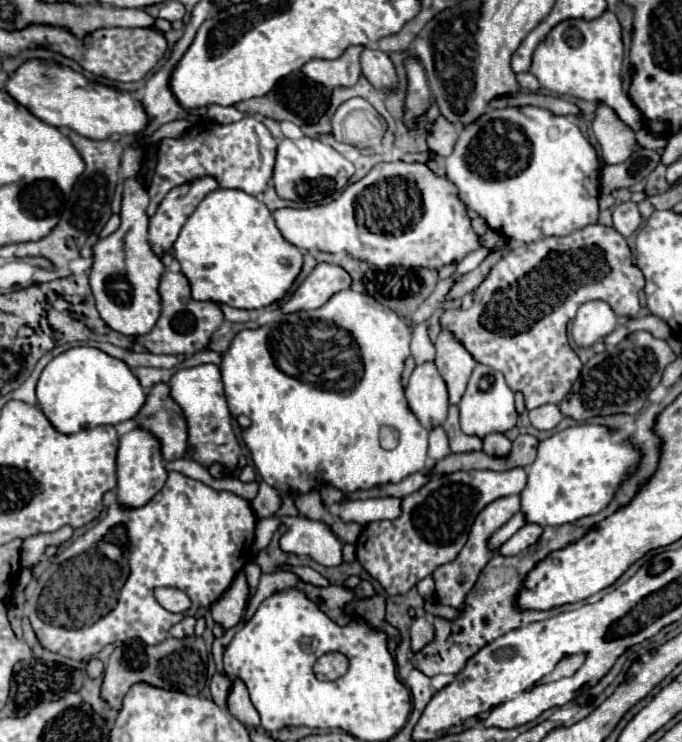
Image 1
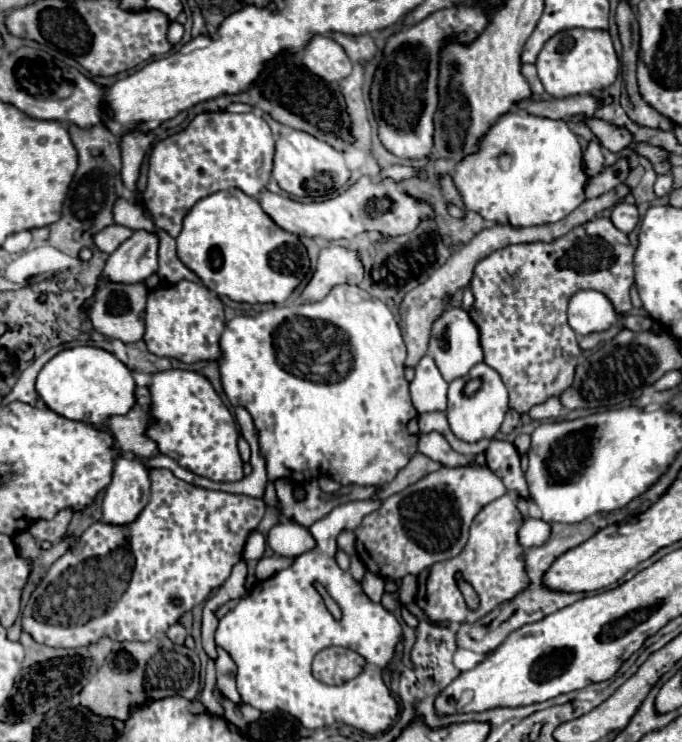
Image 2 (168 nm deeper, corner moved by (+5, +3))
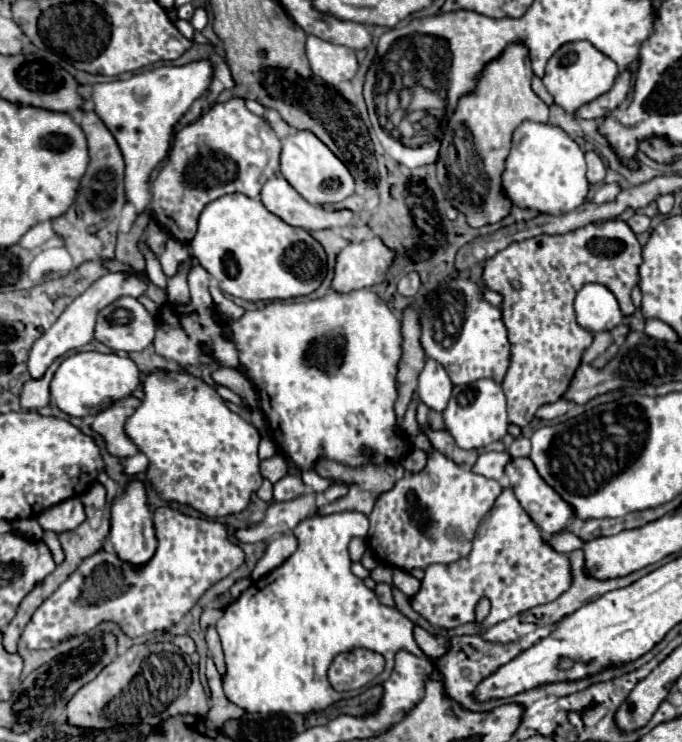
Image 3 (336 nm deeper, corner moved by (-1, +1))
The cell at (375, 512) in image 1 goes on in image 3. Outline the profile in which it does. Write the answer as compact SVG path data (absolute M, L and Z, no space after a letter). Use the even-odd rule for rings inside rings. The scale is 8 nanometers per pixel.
M342 512L342 514L330 514L330 516L308 516L304 518L304 522L300 522L294 530L294 536L298 540L298 548L296 552L284 560L282 566L278 566L274 572L270 572L266 576L266 582L264 578L258 580L258 582L252 582L248 590L244 590L226 610L224 610L224 616L216 622L216 630L220 634L220 642L222 642L222 650L224 650L224 658L226 658L226 676L222 678L222 684L224 684L224 692L226 692L226 698L230 702L234 702L236 706L244 708L246 712L260 712L260 714L270 714L270 712L296 712L296 714L306 714L306 712L316 712L316 710L324 710L328 708L330 704L346 698L346 696L356 696L358 692L362 690L356 690L356 692L336 692L330 682L328 682L328 666L332 664L334 656L340 654L340 652L348 652L348 650L354 650L354 648L368 648L368 650L374 650L378 654L382 654L386 658L386 668L384 672L376 678L376 684L382 682L382 678L388 678L392 668L394 668L394 656L398 650L406 650L406 652L412 652L416 656L422 656L422 650L416 646L414 638L412 638L412 630L414 630L414 624L402 614L398 612L396 608L390 608L390 606L384 606L378 602L376 594L366 588L366 584L356 578L350 570L350 556L348 556L348 542L354 538L354 536L366 536L368 534L368 518L360 512ZM254 642L254 644L252 644ZM258 646L258 648L256 648ZM258 650L258 652L256 652ZM262 672L268 672L266 678L262 678Z

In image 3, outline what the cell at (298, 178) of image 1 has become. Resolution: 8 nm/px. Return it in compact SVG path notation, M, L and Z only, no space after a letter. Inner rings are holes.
M292 132L288 138L284 138L280 172L310 204L338 204L354 192L354 178L350 176L348 168L312 132Z

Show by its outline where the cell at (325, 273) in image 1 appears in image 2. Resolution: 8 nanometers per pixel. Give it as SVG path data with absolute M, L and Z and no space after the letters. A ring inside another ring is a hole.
M342 246L322 248L318 256L318 266L300 294L302 302L322 300L338 284L360 284L362 280L362 262L358 256Z

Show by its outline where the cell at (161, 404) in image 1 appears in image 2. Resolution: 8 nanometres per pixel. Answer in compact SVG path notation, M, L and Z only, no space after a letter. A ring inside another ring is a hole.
M148 386L136 388L136 404L124 416L112 416L108 426L124 452L132 452L140 458L150 458L158 454L158 444L146 436L146 430L154 426L150 416L150 390Z

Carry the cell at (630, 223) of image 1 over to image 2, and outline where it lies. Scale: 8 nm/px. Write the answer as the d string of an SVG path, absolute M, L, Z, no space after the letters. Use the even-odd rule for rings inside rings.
M618 202L614 208L612 208L612 216L610 216L612 224L622 230L624 234L632 232L634 226L638 224L638 210L636 210L636 204L626 204L626 202Z

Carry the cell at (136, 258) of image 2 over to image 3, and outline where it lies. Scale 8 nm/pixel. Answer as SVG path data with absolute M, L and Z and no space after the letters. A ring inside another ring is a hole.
M116 272L116 274L106 274L102 276L100 280L96 280L84 294L80 294L62 314L60 318L34 342L32 350L30 350L30 356L28 356L28 372L34 380L40 380L48 366L60 358L62 354L70 352L70 350L76 350L84 344L88 344L92 338L94 338L94 324L96 324L96 314L106 308L108 304L116 302L118 298L122 296L132 296L132 298L138 298L146 292L146 282L142 278L138 278L138 274L122 274L122 272Z

